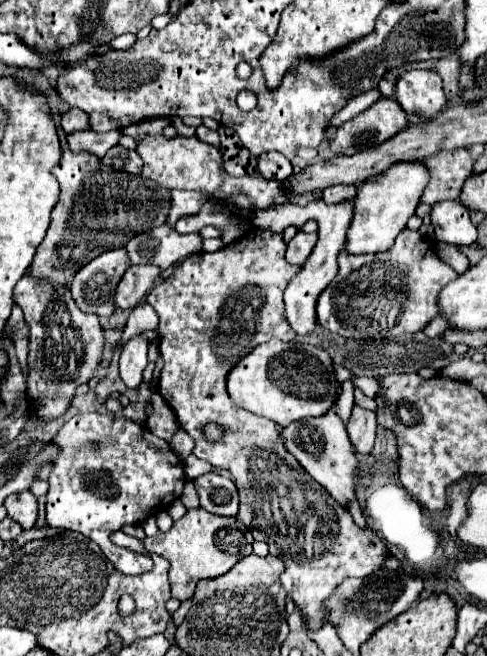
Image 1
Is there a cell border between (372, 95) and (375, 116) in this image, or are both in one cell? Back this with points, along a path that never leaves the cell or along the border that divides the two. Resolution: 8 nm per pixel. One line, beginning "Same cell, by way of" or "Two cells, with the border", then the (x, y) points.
Two cells, with the border (337, 127), (343, 124), (343, 122), (358, 116), (361, 112), (365, 112), (377, 100), (384, 97)

